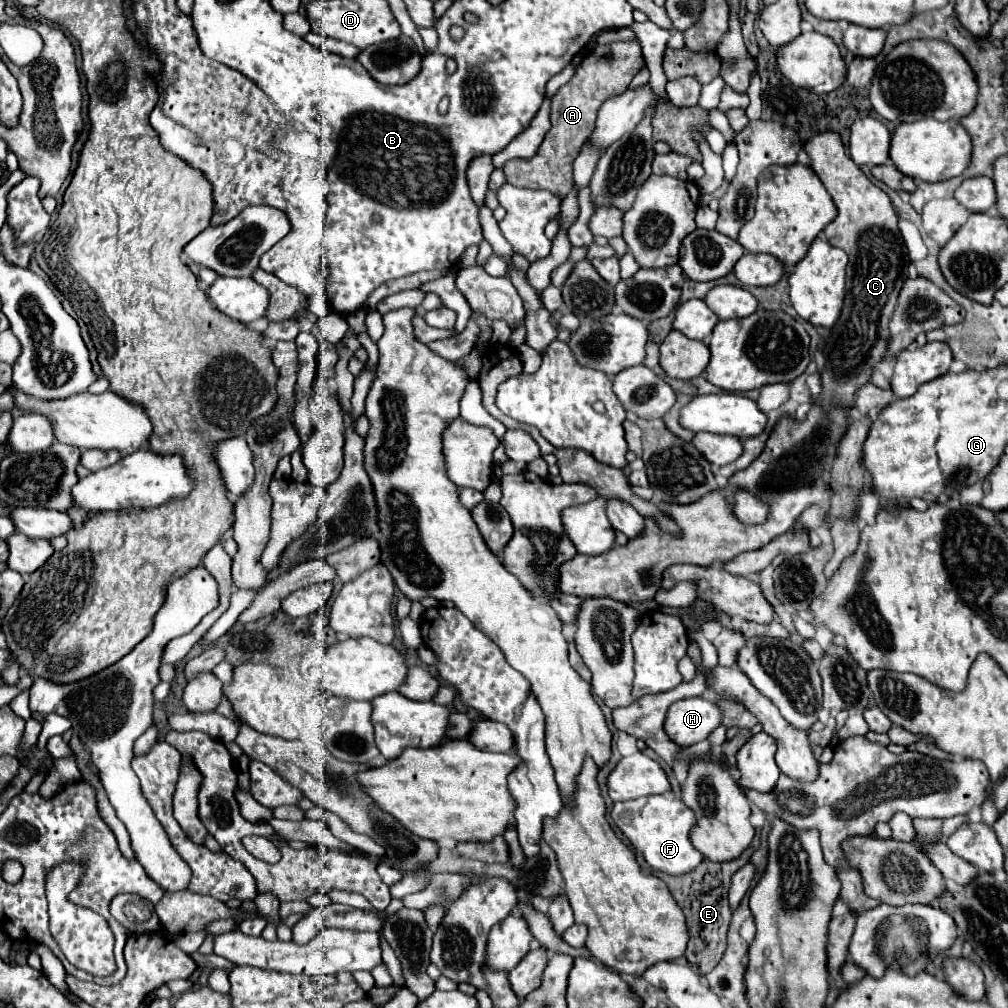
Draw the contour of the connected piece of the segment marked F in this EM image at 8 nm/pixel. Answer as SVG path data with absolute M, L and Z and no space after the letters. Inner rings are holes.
M663 795L641 797L633 801L615 803L613 807L613 821L631 841L631 845L643 853L645 861L663 873L669 875L685 875L691 873L701 861L705 859L693 845L691 845L691 829L695 827L697 819L695 813L681 801L681 799L665 799Z

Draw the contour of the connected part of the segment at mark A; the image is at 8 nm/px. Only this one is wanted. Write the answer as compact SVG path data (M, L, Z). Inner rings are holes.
M617 41L607 47L587 55L571 81L559 89L559 93L551 101L551 129L545 135L539 151L531 159L511 159L503 165L505 177L515 187L529 189L549 189L557 193L561 199L569 193L573 185L573 161L579 155L581 145L593 133L593 121L597 117L597 109L613 95L621 95L633 75L643 67L641 45L637 41Z

